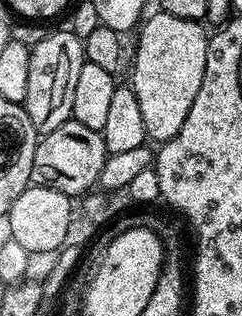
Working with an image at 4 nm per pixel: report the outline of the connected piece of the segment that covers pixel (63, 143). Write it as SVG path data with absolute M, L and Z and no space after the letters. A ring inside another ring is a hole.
M71 119L56 127L56 131L41 134L36 155L32 155L30 180L35 185L52 187L72 199L78 199L98 185L100 171L104 171L107 156L101 132Z

